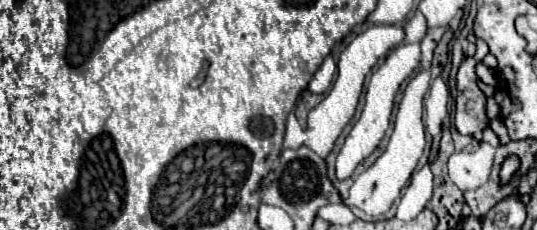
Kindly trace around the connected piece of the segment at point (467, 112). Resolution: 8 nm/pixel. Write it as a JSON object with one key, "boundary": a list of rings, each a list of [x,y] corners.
{"boundary":[[[476,39],[476,55],[464,59],[458,69],[454,123],[460,135],[480,135],[490,125],[490,119],[486,115],[486,97],[480,91],[478,77],[474,73],[476,63],[482,61],[486,53],[488,53],[488,45],[482,39]]]}

